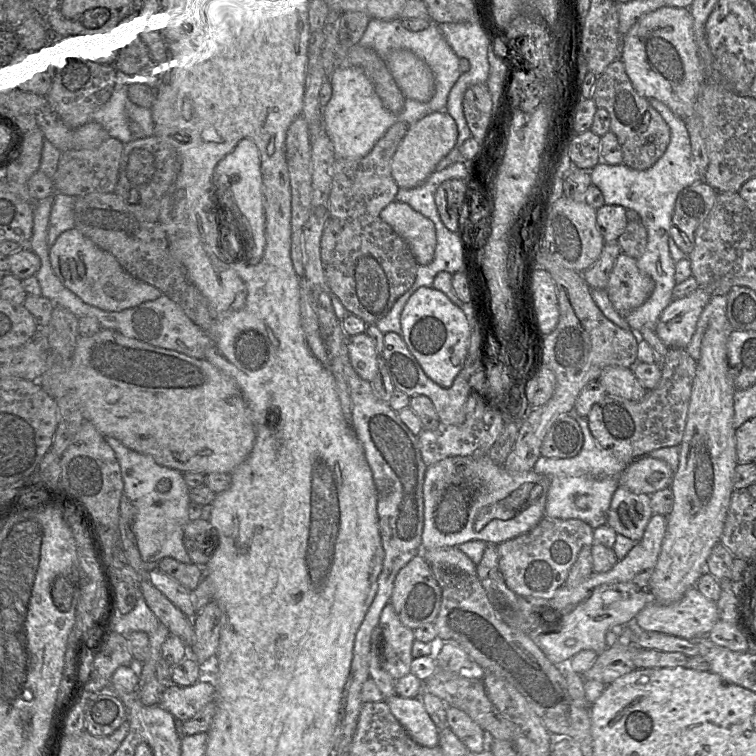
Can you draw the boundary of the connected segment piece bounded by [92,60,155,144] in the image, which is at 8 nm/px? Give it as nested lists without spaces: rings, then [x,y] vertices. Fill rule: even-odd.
[[[115,60],[115,86],[110,99],[92,115],[108,132],[108,135],[121,140],[124,144],[137,139],[129,128],[129,121],[140,124],[145,136],[154,134],[154,121],[151,108],[134,104],[128,97],[128,87],[134,78],[124,73]]]

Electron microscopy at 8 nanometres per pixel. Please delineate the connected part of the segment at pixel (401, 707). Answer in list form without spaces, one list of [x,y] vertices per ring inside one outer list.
[[[395,695],[384,701],[413,741],[424,747],[438,746],[439,731],[420,698]]]

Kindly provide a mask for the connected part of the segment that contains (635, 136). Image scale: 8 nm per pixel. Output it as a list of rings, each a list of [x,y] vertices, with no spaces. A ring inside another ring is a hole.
[[[621,59],[610,63],[597,77],[591,99],[597,108],[604,108],[609,113],[610,131],[621,146],[624,165],[634,170],[647,170],[663,156],[670,142],[670,128],[647,98],[634,89]]]

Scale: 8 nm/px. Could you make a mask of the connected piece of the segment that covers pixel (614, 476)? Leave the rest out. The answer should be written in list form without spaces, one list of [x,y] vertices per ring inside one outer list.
[[[578,417],[584,443],[579,454],[572,458],[547,458],[540,456],[533,471],[549,478],[545,516],[562,520],[579,519],[592,529],[607,524],[607,513],[612,496],[618,488],[618,477],[627,468],[613,454],[602,448],[593,437],[588,419]]]

